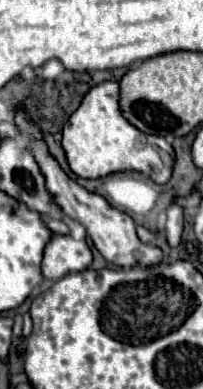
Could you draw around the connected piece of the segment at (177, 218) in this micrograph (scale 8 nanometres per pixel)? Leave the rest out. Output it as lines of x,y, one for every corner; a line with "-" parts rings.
171,205
167,209
167,241
171,247
181,243
181,233
183,233
183,207

